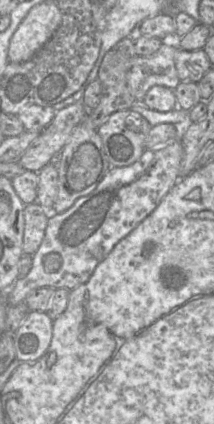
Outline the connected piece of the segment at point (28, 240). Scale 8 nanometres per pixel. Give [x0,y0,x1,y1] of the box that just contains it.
[23,202,59,255]

